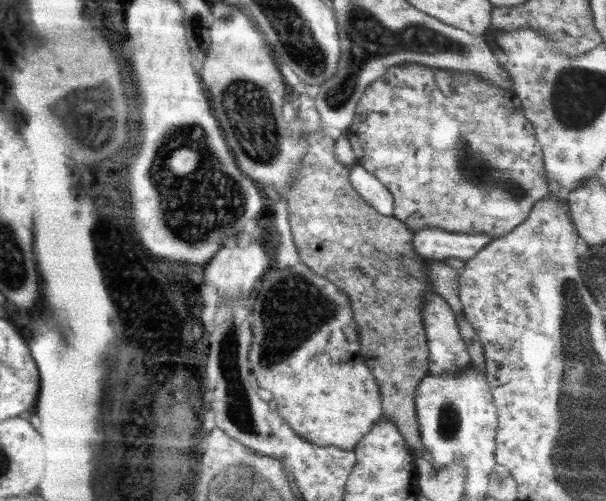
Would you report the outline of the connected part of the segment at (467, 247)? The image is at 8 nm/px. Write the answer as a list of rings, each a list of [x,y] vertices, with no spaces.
[[[423,228],[414,232],[412,244],[419,255],[430,261],[449,257],[466,261],[481,251],[491,240],[486,233],[465,235],[449,233],[441,228]]]

